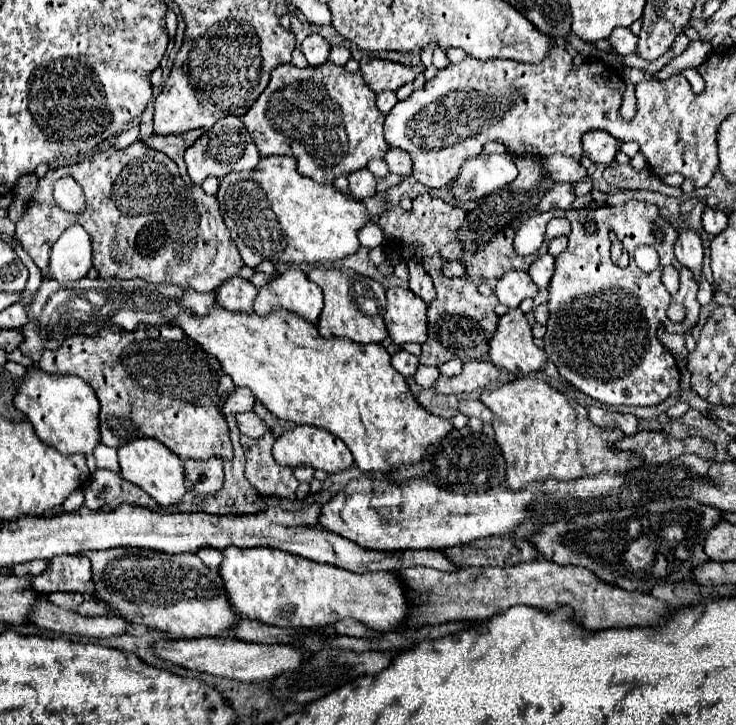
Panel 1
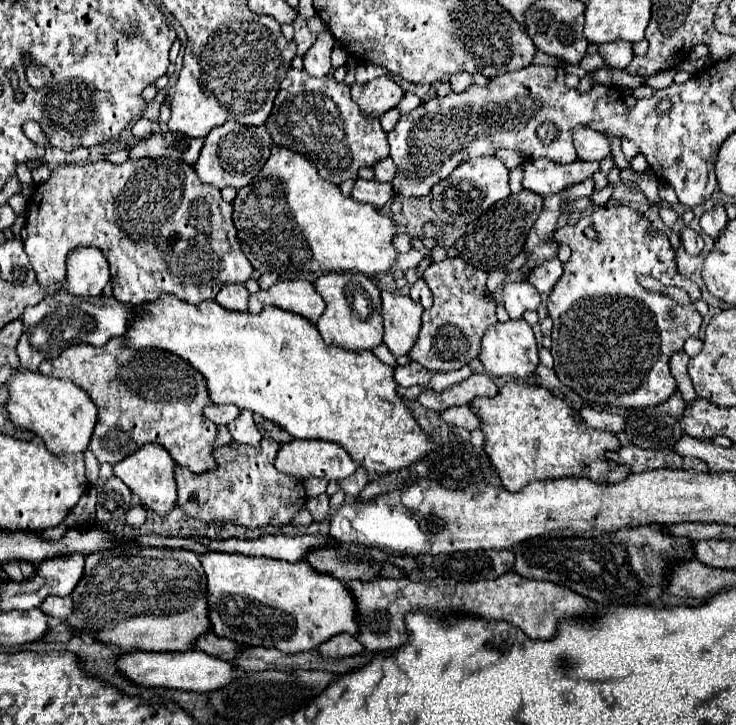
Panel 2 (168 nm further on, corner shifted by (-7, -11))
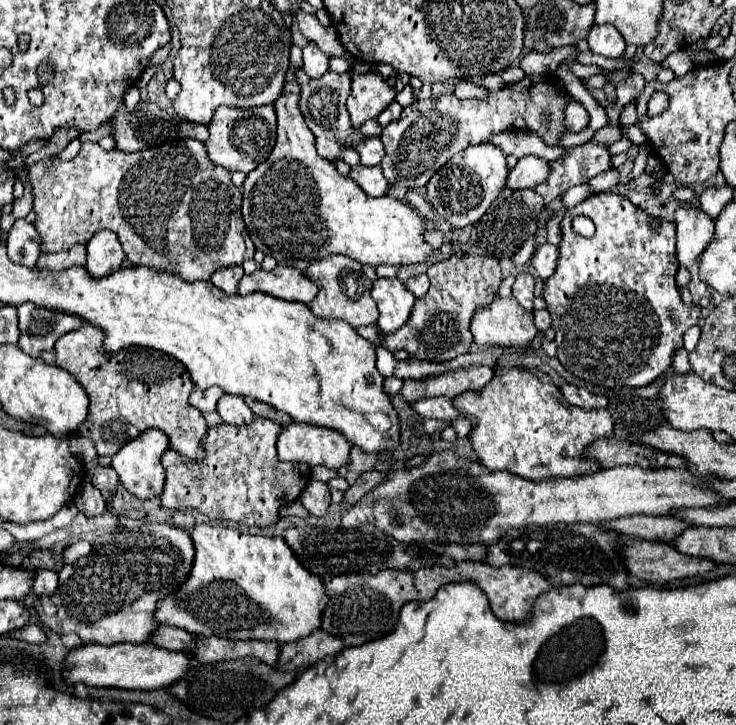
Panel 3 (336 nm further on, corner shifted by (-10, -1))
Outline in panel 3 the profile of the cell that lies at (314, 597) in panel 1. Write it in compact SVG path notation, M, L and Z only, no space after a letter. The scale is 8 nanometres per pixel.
M199 524L193 528L191 532L191 540L195 546L195 558L193 558L193 566L189 572L189 578L185 580L185 584L175 592L169 594L167 598L163 598L157 608L155 608L155 620L165 624L165 626L177 626L183 628L191 634L203 634L203 636L217 636L217 638L227 638L227 640L275 640L275 642L297 642L299 638L305 638L307 634L311 634L313 630L319 628L319 614L323 612L323 606L327 604L327 594L323 590L323 582L319 578L315 578L313 574L309 574L307 570L303 570L303 566L299 566L299 560L291 554L291 548L287 546L287 542L283 542L281 536L263 536L263 534L243 534L239 530L233 528L223 528L223 526L209 526L209 524Z

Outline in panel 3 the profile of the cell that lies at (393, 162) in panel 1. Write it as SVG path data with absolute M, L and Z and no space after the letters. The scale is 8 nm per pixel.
M363 138L355 150L359 152L363 166L377 166L379 158L383 158L383 144L379 138Z

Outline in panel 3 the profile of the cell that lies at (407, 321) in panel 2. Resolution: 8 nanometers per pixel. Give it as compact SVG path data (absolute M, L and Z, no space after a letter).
M377 278L371 296L379 308L377 326L383 332L399 330L399 326L403 326L411 316L415 296L397 278Z

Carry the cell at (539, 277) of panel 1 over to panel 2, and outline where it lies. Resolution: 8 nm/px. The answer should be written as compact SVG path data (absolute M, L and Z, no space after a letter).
M558 258L544 262L542 266L534 268L528 276L528 282L532 282L532 286L540 292L540 294L550 294L552 288L556 286L556 282L562 276L562 262Z

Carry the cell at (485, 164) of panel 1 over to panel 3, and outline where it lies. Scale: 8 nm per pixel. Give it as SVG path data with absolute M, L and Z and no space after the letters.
M491 144L467 146L449 158L449 162L441 166L427 182L427 200L447 222L451 222L453 228L463 228L475 224L489 210L491 202L505 188L507 174L509 170L503 150Z

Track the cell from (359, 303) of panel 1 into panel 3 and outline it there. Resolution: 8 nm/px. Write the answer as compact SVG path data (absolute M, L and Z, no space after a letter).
M333 254L333 256L327 256L323 260L311 262L309 268L305 270L305 274L319 288L313 302L309 302L309 310L317 318L345 320L353 328L369 326L369 324L377 322L379 312L377 312L377 306L375 306L375 302L371 298L371 280L363 274L359 262L355 262L355 260L347 258L347 256L341 256L341 254Z

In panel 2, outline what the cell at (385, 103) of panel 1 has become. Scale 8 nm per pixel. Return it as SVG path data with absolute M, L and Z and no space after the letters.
M392 108L392 110L388 110L388 112L384 112L384 114L380 116L380 124L382 124L382 128L384 128L386 132L390 132L390 130L396 126L398 118L400 118L400 110L398 110L398 108Z

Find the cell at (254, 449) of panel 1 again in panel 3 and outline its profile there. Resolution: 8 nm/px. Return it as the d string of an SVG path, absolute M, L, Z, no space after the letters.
M259 418L247 426L219 424L203 436L205 458L189 460L175 450L161 456L165 468L165 486L161 504L173 504L173 510L195 508L211 520L231 520L245 526L273 526L279 520L279 508L297 500L311 478L309 464L277 460L277 434L281 426L273 420Z

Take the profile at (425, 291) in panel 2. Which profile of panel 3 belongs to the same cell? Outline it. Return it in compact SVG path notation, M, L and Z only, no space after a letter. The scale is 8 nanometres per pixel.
M419 274L419 276L413 276L405 282L405 288L415 296L415 298L423 298L423 294L427 294L429 290L429 278L427 274Z

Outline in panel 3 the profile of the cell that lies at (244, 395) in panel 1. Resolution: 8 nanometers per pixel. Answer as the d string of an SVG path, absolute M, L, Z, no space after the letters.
M211 386L207 390L199 390L195 388L189 396L189 404L199 408L201 412L215 412L215 402L223 396L223 390L219 390L219 386Z

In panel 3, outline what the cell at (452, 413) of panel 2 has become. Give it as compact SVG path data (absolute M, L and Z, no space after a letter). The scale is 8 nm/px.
M423 398L423 400L413 402L411 408L423 418L451 420L459 416L459 412L451 406L451 398Z

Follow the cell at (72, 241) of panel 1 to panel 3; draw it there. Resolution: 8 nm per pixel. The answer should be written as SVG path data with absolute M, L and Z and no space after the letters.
M99 230L87 244L87 264L91 276L103 278L115 270L121 268L121 262L125 260L125 252L121 248L121 242L115 232L111 230Z

